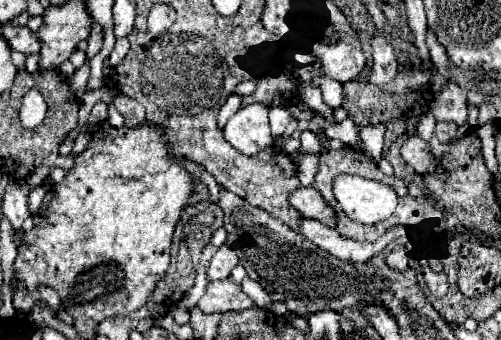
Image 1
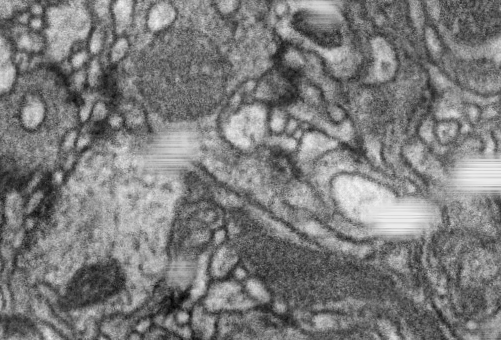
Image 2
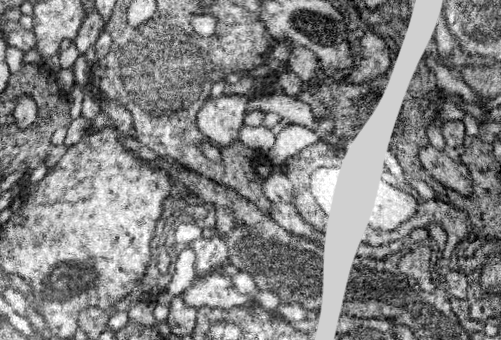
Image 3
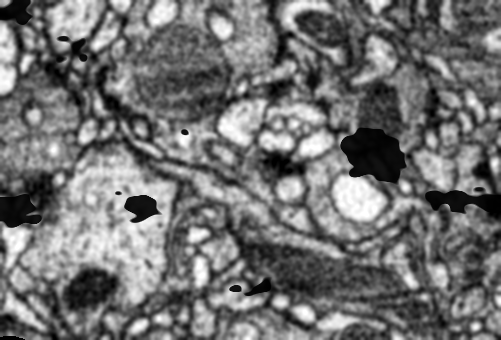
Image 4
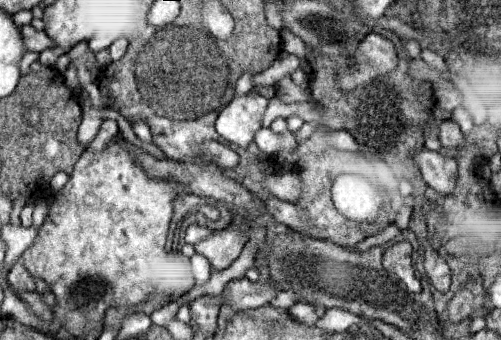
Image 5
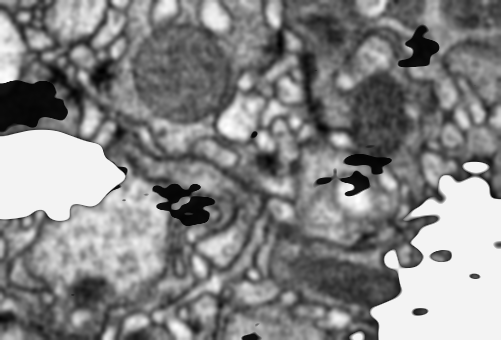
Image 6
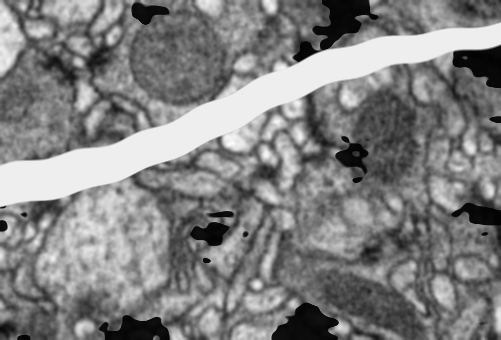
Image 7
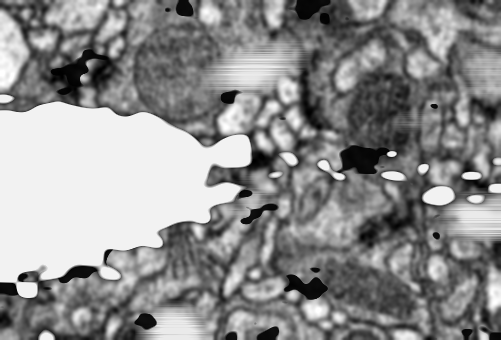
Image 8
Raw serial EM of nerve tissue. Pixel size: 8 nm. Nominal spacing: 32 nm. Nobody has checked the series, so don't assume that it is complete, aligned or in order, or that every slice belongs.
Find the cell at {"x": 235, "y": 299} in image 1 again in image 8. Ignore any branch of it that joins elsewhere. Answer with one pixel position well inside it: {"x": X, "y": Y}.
{"x": 272, "y": 287}

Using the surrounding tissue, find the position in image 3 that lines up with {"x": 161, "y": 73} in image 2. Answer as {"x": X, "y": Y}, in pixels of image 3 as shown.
{"x": 142, "y": 69}

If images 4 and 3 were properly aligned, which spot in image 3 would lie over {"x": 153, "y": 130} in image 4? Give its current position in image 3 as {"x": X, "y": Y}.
{"x": 137, "y": 126}

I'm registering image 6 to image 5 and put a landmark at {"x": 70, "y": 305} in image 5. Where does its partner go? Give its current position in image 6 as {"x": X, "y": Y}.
{"x": 70, "y": 305}

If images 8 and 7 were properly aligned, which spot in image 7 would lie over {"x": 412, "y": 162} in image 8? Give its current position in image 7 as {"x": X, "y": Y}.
{"x": 417, "y": 182}

